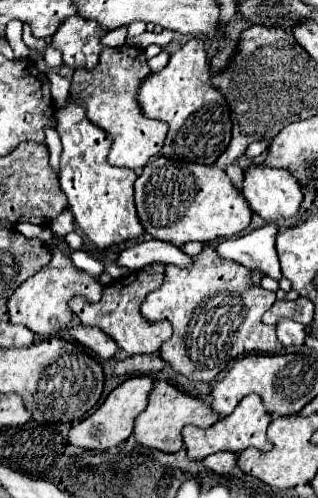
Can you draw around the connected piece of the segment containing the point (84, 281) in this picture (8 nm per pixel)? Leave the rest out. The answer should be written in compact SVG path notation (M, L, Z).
M56 249L52 253L52 261L46 267L42 267L36 275L26 279L26 283L22 283L22 287L18 287L18 291L14 291L14 295L10 297L10 303L8 303L10 323L24 325L40 337L58 335L66 331L72 321L72 309L68 307L68 301L76 295L82 295L88 301L100 301L102 289L104 285L100 283L98 277L92 277L86 271L76 269L70 263L70 259Z

